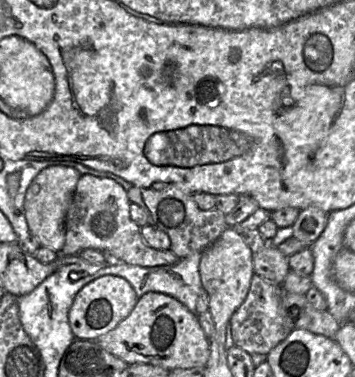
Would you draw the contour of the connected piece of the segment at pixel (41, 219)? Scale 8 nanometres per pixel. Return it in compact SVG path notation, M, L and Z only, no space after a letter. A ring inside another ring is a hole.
M63 165L50 166L41 170L29 185L24 199L24 214L30 234L41 246L60 253L65 243L65 217L80 179L79 171Z

